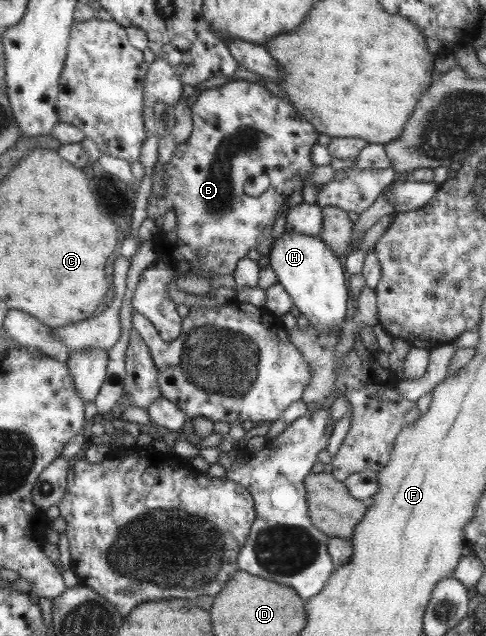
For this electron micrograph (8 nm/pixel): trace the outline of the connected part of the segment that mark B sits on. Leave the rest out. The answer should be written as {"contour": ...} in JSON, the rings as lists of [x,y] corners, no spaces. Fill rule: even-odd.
{"contour":[[[245,79],[229,81],[220,86],[214,86],[204,90],[195,90],[189,107],[192,118],[191,135],[182,144],[176,144],[172,157],[169,159],[169,162],[164,164],[164,171],[161,177],[161,180],[163,180],[163,190],[165,190],[164,194],[161,197],[150,194],[147,198],[145,208],[147,218],[151,218],[153,221],[157,220],[159,216],[163,216],[167,210],[173,209],[176,222],[173,234],[175,234],[175,238],[179,238],[179,242],[177,242],[177,240],[164,238],[167,232],[162,231],[159,232],[159,237],[152,240],[153,252],[156,253],[156,259],[139,275],[138,283],[135,286],[133,297],[130,301],[132,310],[135,312],[139,311],[145,318],[149,319],[149,323],[153,325],[163,342],[172,342],[173,339],[181,334],[180,323],[182,318],[177,314],[175,306],[173,306],[173,302],[168,296],[168,284],[175,280],[175,274],[183,274],[183,272],[185,272],[185,260],[187,260],[187,272],[189,272],[189,274],[201,276],[201,270],[203,270],[203,272],[207,272],[207,274],[225,276],[225,274],[232,275],[234,273],[237,262],[243,257],[246,257],[249,250],[256,250],[260,255],[267,255],[272,246],[271,227],[273,226],[273,222],[275,222],[275,218],[278,217],[278,212],[280,212],[282,204],[286,202],[286,198],[288,198],[294,190],[298,190],[300,186],[305,185],[304,182],[306,182],[308,174],[313,170],[314,164],[309,157],[309,152],[311,152],[311,146],[317,142],[318,137],[318,133],[315,127],[312,126],[312,123],[305,119],[303,115],[299,114],[287,99],[273,95],[271,91],[265,89],[263,84],[250,82]],[[261,174],[265,174],[265,176],[269,178],[269,186],[267,189],[256,197],[245,194],[243,184],[255,178],[255,176],[261,176]]]}

